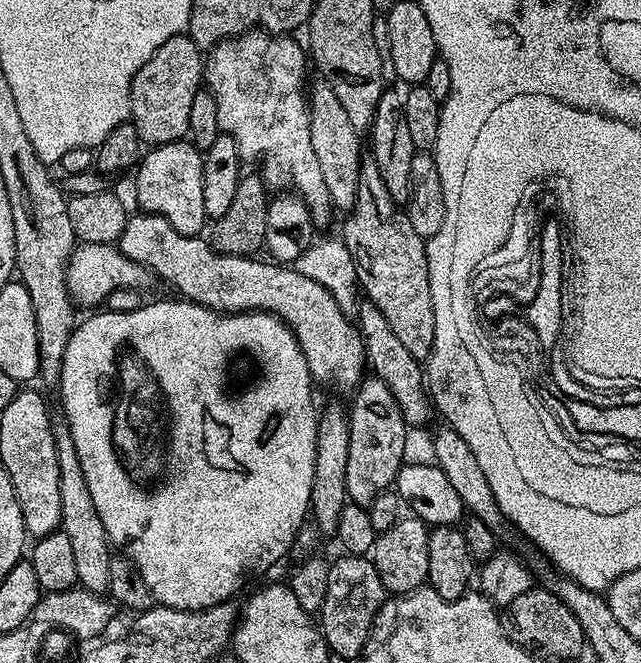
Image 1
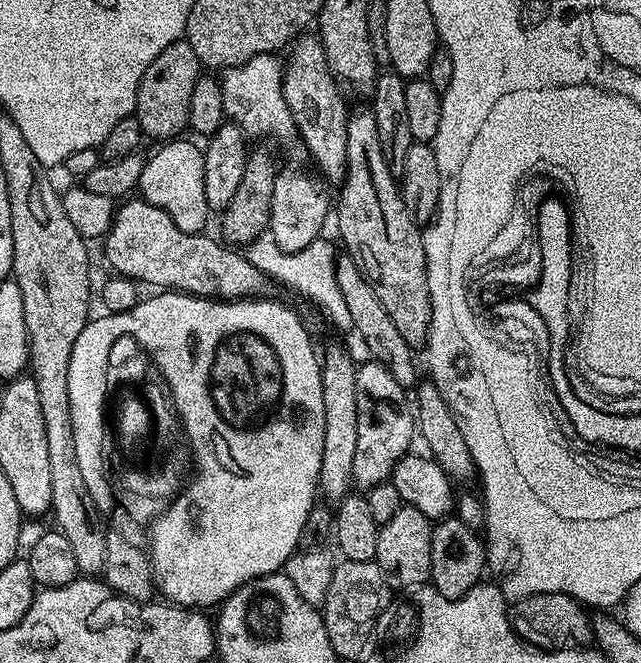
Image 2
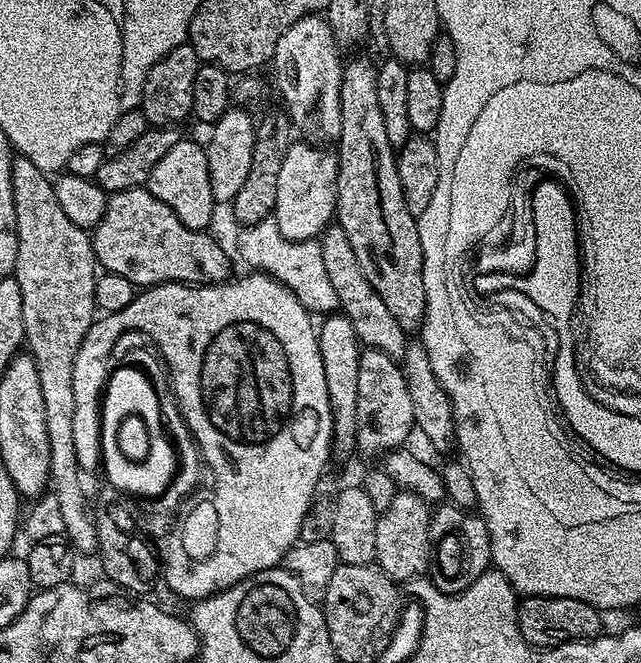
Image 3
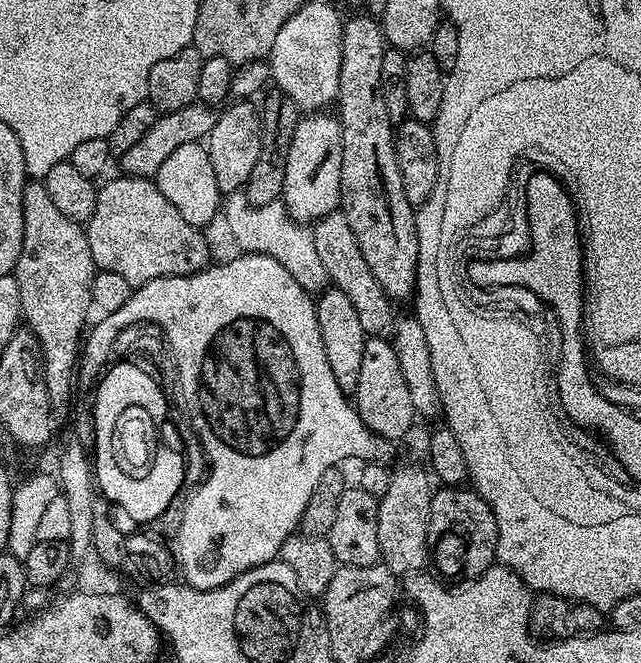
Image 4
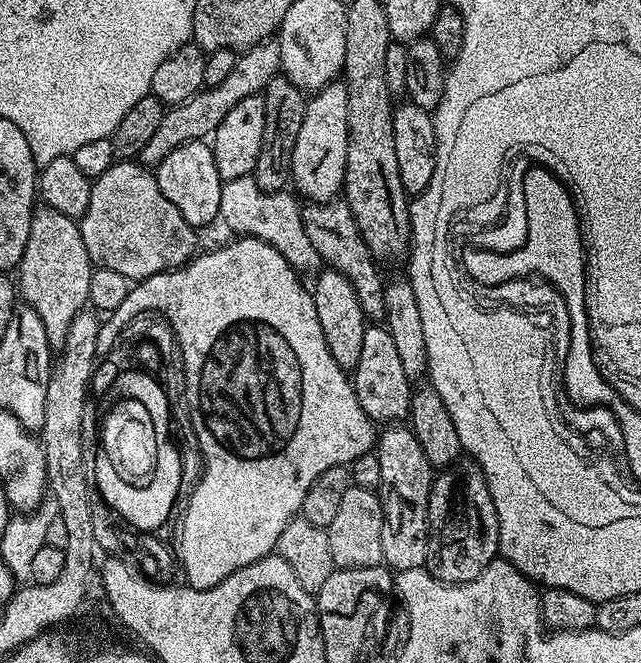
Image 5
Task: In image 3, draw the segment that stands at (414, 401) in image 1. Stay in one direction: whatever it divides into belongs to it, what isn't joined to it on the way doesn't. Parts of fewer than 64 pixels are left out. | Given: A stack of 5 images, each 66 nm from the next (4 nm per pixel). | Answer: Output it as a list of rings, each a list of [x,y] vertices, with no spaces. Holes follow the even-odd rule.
[[[335,222],[328,225],[319,237],[323,265],[326,266],[327,277],[334,286],[340,303],[339,311],[350,318],[350,326],[354,326],[354,334],[360,339],[364,348],[382,350],[382,354],[390,354],[397,362],[403,361],[404,351],[410,342],[409,333],[398,326],[398,321],[390,314],[390,310],[378,298],[378,290],[370,286],[370,278],[362,274],[362,265],[354,255],[354,246],[350,246],[350,238],[346,238],[346,230]]]

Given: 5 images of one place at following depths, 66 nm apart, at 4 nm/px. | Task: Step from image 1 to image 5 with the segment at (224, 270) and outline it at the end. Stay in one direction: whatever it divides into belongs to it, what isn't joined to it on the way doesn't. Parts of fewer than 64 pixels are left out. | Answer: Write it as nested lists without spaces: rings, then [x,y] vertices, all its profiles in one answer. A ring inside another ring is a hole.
[[[128,158],[121,159],[119,162],[112,164],[110,170],[106,170],[102,175],[92,180],[90,206],[86,206],[86,214],[79,217],[78,223],[80,233],[82,234],[82,242],[86,242],[86,254],[90,254],[93,265],[106,270],[118,270],[118,274],[126,274],[126,278],[130,282],[139,282],[159,272],[171,272],[173,268],[182,268],[198,252],[197,229],[192,228],[190,222],[186,222],[186,218],[182,218],[182,214],[178,214],[178,206],[174,206],[174,202],[170,202],[170,198],[166,198],[162,194],[162,190],[158,190],[158,182],[155,175],[145,165],[133,162]]]

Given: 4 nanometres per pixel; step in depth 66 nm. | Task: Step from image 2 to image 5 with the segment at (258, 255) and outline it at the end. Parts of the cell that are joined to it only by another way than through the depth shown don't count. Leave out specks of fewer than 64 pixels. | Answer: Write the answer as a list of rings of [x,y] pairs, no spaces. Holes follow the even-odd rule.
[[[243,176],[223,183],[219,215],[227,222],[235,235],[257,237],[268,245],[274,246],[297,273],[312,272],[311,274],[314,274],[321,269],[323,260],[311,245],[310,238],[306,236],[305,227],[301,222],[300,204],[295,199],[297,200],[297,197],[286,190],[262,191],[255,179]]]

